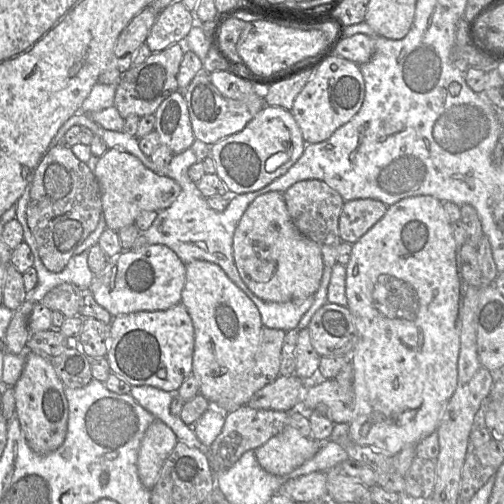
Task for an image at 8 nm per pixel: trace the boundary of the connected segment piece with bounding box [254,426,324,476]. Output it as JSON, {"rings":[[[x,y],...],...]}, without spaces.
{"rings":[[[286,426],[279,434],[255,449],[260,466],[275,476],[285,476],[316,455],[321,444]]]}

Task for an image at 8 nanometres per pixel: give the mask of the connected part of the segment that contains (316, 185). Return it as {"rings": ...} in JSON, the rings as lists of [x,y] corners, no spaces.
{"rings":[[[317,179],[299,181],[283,194],[293,224],[300,233],[319,246],[324,266],[332,268],[338,263],[338,247],[343,242],[339,233],[339,219],[345,203],[344,199],[324,181]]]}

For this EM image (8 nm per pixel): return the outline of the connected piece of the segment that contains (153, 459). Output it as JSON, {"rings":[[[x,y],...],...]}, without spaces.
{"rings":[[[154,420],[147,428],[137,459],[139,479],[145,488],[151,490],[155,486],[164,462],[177,441],[172,429],[160,420]]]}

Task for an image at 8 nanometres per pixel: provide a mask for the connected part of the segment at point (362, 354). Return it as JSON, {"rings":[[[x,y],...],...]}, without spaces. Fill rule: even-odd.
{"rings":[[[430,195],[413,196],[388,206],[385,215],[352,247],[351,258],[346,265],[346,297],[353,323],[357,331],[357,344],[350,355],[353,366],[353,391],[355,407],[349,424],[349,439],[360,446],[369,446],[387,456],[396,456],[406,445],[419,443],[437,431],[447,403],[452,397],[458,379],[458,357],[463,305],[469,285],[462,275],[460,247],[457,245],[452,224],[448,220],[443,202]]]}

